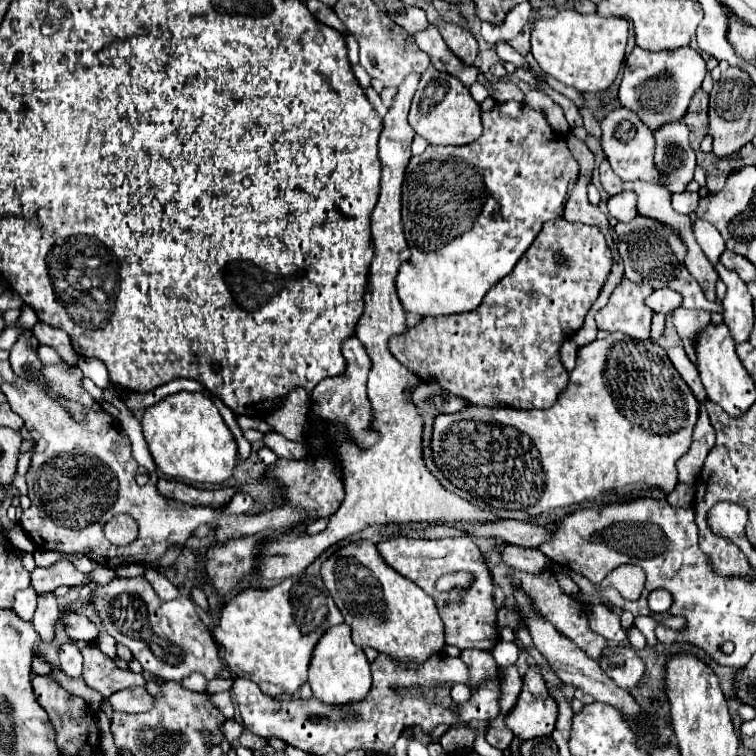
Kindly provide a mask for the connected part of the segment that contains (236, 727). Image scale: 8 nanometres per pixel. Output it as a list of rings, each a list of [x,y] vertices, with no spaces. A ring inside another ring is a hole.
[[[228,719],[228,721],[224,723],[224,735],[226,735],[226,739],[228,739],[230,743],[236,741],[236,739],[242,735],[242,725],[236,723],[234,719]]]

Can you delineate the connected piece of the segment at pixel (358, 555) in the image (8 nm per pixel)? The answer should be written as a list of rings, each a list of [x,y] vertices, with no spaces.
[[[360,539],[338,549],[322,565],[320,575],[350,625],[352,641],[358,647],[372,647],[394,659],[414,659],[416,663],[424,663],[444,649],[444,623],[434,599],[416,583],[392,571],[372,541]]]

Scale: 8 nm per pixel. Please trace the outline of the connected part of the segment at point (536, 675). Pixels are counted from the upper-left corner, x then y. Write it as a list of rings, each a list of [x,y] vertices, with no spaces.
[[[530,667],[514,709],[506,717],[506,727],[518,741],[552,735],[558,717],[558,703],[548,695],[546,681],[538,667]]]

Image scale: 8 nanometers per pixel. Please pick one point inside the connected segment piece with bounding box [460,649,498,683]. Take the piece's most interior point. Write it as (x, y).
(482, 663)

